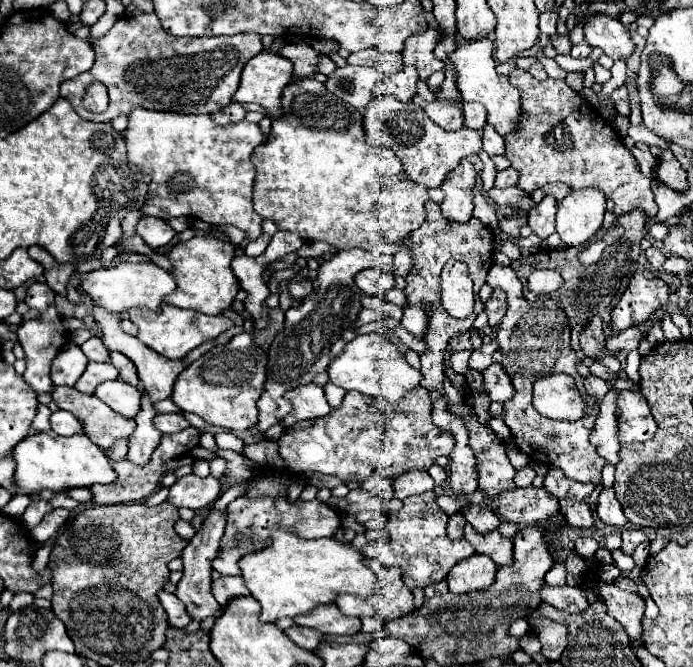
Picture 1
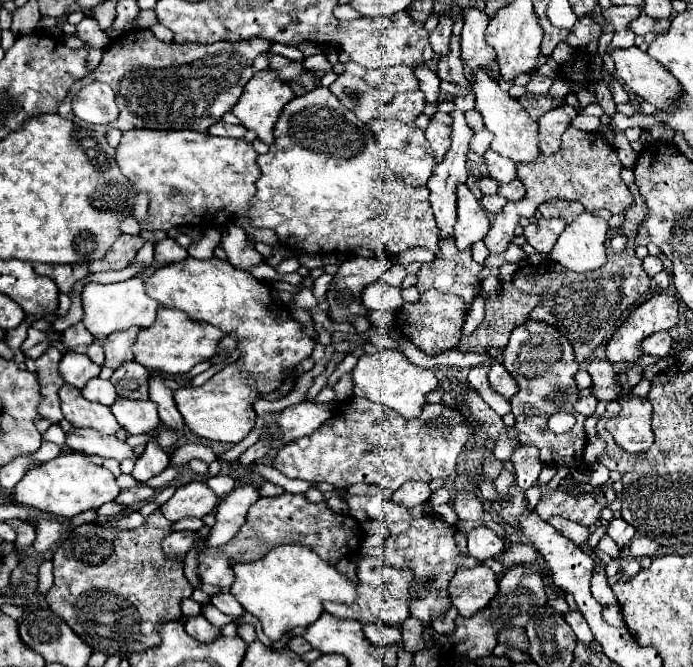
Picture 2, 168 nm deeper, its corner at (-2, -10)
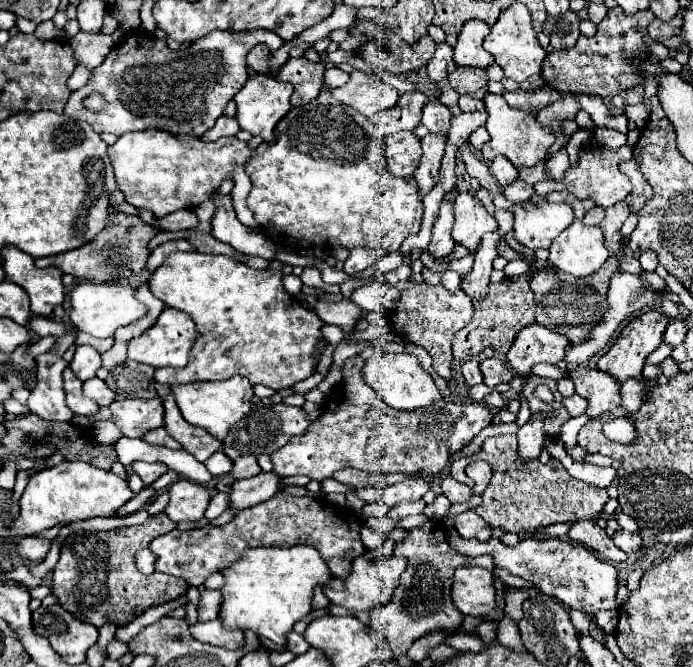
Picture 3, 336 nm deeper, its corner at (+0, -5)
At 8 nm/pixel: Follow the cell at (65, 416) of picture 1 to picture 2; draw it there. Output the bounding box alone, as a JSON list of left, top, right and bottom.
[65,427,137,461]

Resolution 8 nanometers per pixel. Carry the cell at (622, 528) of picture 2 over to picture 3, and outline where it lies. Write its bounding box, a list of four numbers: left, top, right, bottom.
[613,530,643,554]

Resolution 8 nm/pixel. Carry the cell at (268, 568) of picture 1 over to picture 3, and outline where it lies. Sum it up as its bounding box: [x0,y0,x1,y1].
[219,544,331,646]

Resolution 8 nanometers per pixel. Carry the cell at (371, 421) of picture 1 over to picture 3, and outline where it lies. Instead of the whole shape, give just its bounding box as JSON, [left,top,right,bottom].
[271,356,491,480]

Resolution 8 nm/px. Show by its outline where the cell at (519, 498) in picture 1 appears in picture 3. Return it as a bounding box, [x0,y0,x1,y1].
[569,520,627,562]

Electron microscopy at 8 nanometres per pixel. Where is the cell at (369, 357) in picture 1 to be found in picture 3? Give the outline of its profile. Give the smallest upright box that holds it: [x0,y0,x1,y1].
[363,354,441,410]

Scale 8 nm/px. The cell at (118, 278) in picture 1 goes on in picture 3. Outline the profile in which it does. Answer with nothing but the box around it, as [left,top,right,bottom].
[69,282,145,338]

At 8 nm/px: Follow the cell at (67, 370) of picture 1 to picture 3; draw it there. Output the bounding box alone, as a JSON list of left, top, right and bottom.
[71,346,101,380]

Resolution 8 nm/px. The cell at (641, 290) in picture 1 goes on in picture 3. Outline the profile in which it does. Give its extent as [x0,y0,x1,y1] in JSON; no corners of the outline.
[597,310,669,384]

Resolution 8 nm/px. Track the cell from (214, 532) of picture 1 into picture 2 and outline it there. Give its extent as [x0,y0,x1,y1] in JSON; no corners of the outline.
[205,485,259,549]

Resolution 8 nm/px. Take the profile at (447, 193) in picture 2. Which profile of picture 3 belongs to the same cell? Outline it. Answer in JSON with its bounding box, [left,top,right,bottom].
[427,202,455,260]

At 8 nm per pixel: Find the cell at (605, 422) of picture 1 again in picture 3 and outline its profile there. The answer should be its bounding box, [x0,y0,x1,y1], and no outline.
[647,344,673,364]

